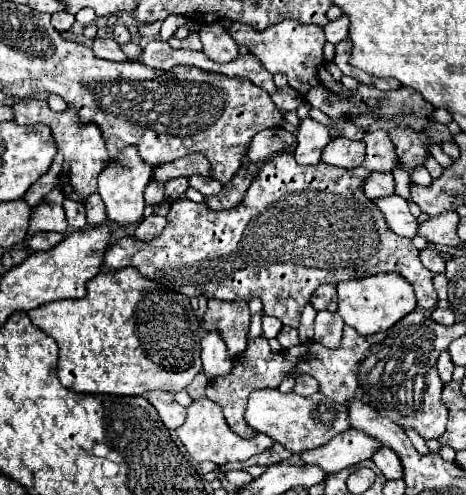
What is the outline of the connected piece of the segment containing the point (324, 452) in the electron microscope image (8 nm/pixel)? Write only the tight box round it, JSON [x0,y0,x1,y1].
[301,427,381,475]

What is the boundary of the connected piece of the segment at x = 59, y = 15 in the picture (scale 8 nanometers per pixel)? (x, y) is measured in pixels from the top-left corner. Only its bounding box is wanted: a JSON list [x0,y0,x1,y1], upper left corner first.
[51,11,75,33]

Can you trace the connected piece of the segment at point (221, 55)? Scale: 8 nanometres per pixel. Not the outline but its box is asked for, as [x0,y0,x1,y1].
[199,23,239,63]

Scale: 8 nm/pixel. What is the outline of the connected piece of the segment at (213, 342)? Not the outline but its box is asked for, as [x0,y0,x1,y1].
[201,331,233,379]

